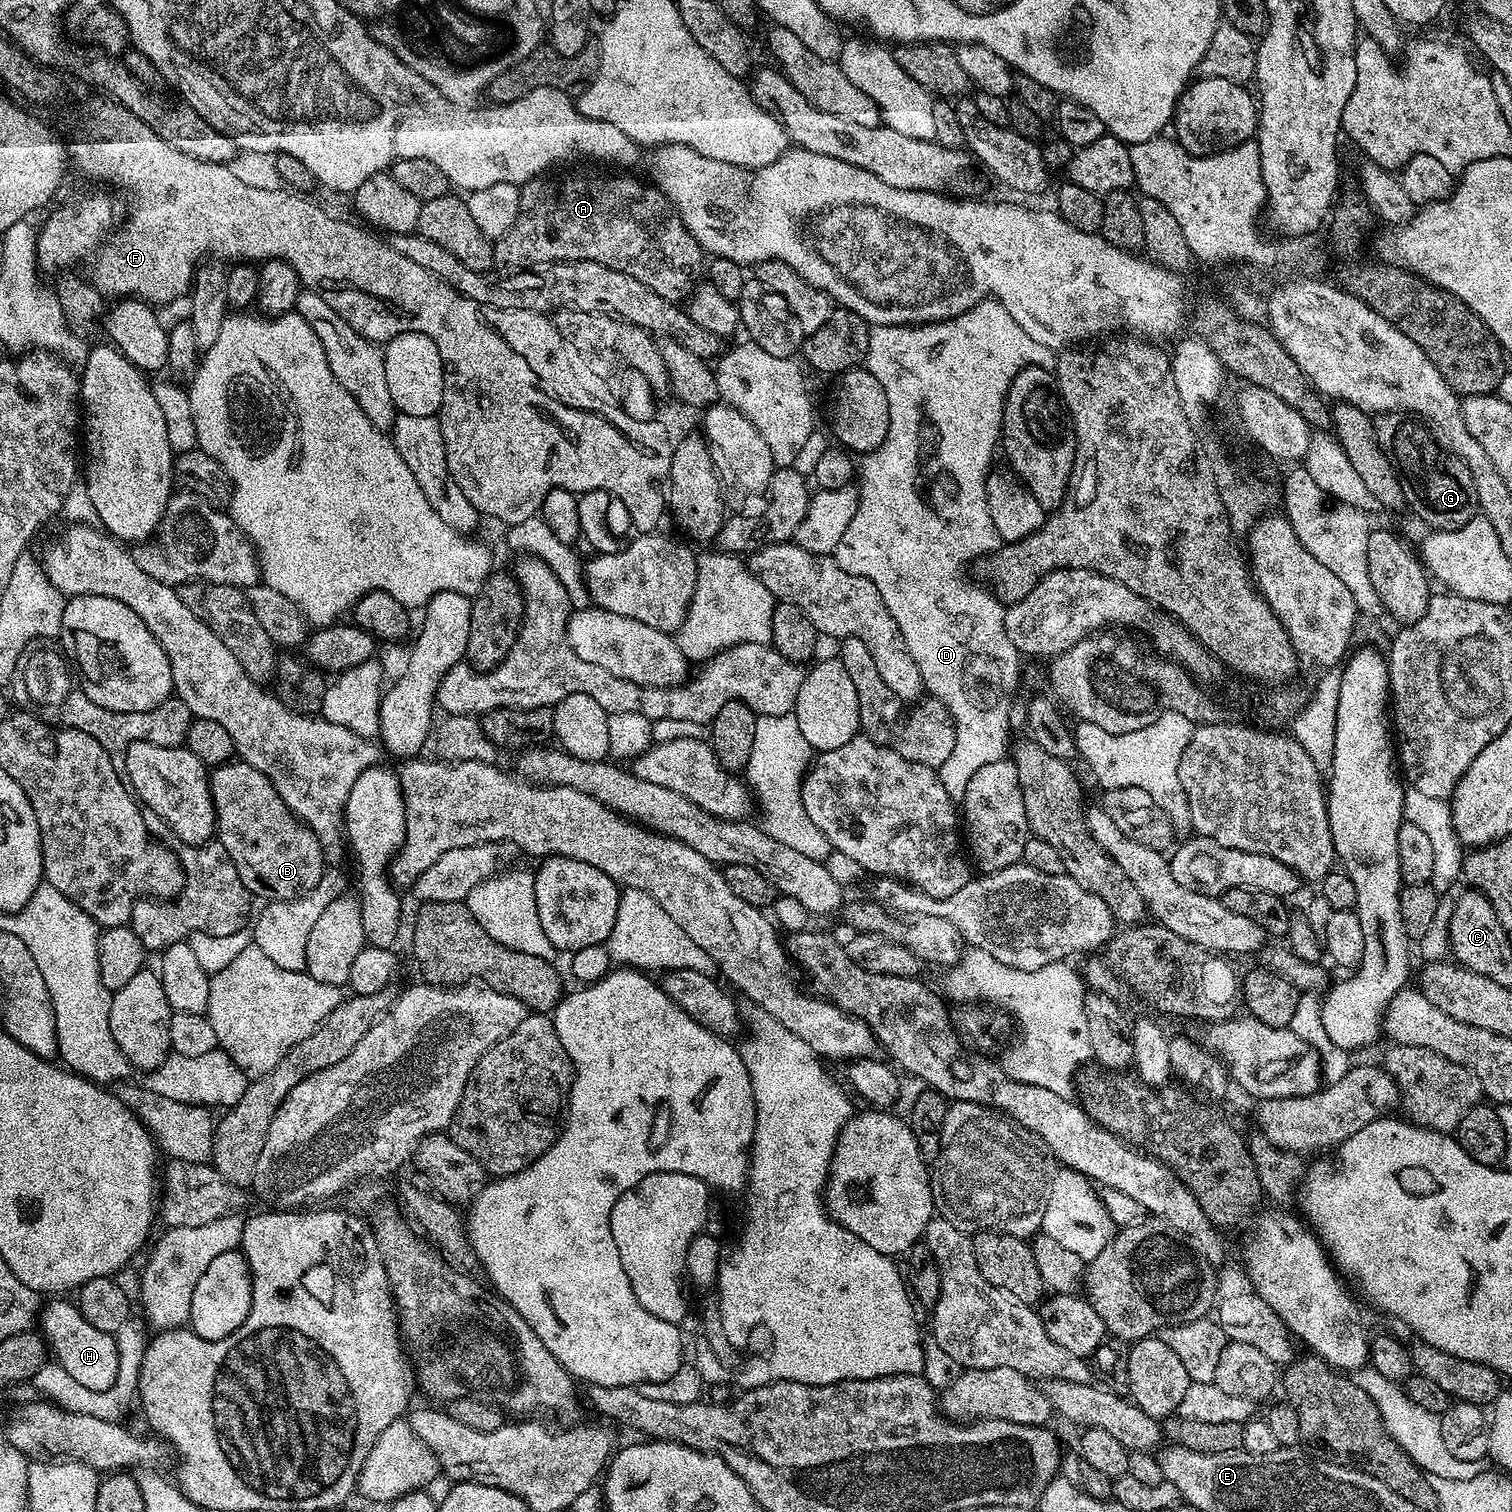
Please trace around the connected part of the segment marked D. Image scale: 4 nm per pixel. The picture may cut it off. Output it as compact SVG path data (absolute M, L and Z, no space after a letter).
M987 299L978 302L970 310L958 314L949 320L940 320L937 324L878 324L870 331L870 346L868 347L868 358L866 368L870 374L874 374L878 381L885 387L886 399L889 402L889 432L886 434L885 441L882 442L875 452L869 452L859 461L858 464L858 487L860 489L860 501L858 510L854 518L850 518L850 526L846 526L846 534L842 534L842 542L838 542L834 558L842 570L850 570L850 574L858 574L862 578L870 578L874 586L878 586L878 594L882 594L882 602L886 602L886 610L898 622L898 630L902 630L902 638L910 650L910 658L918 662L918 670L922 674L922 682L925 689L936 699L946 706L946 710L952 716L952 722L956 726L956 741L954 750L950 750L950 758L942 762L938 770L938 775L942 786L946 786L946 794L950 794L953 802L960 802L966 794L966 786L970 783L970 778L982 766L987 766L992 762L998 762L1005 759L1009 751L1008 736L1010 729L1008 727L1007 712L1014 705L1012 695L1016 692L1016 687L1022 684L1022 653L1014 646L1014 642L1008 640L1006 634L1006 622L1004 613L1005 604L996 596L996 593L987 587L979 588L976 584L952 584L964 572L964 567L973 560L979 561L981 558L993 553L1001 547L1002 541L998 530L992 521L992 511L988 505L988 495L986 494L986 482L988 473L993 467L992 451L997 451L998 445L1002 440L1002 429L1004 426L1004 397L1008 395L1008 387L1012 384L1012 379L1020 373L1023 368L1038 367L1048 368L1053 363L1053 349L1042 346L1042 342L1034 342L1014 318L997 300Z

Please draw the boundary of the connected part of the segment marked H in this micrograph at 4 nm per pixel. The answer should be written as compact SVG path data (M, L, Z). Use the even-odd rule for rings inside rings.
M52 1298L43 1305L38 1316L38 1328L45 1344L48 1345L55 1363L70 1374L70 1378L89 1390L110 1390L118 1378L120 1369L120 1351L113 1333L98 1330L98 1326L90 1326L81 1314L79 1307L68 1298Z

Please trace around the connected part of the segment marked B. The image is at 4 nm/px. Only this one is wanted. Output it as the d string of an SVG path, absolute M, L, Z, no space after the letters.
M236 758L226 764L217 764L211 769L208 785L212 791L212 801L216 807L216 831L218 843L226 850L228 857L238 870L238 878L242 878L242 886L253 897L264 902L295 902L323 878L326 865L326 853L320 839L308 829L303 820L297 820L295 814L282 802L282 798L274 790L270 778L262 774L254 766Z

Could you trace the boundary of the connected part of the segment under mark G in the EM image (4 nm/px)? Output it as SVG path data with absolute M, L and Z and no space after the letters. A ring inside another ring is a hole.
M1382 412L1373 419L1372 426L1378 446L1382 446L1386 458L1390 458L1394 466L1407 507L1410 512L1412 508L1418 519L1425 520L1429 529L1454 530L1477 515L1476 491L1470 470L1445 454L1419 419L1398 412Z

